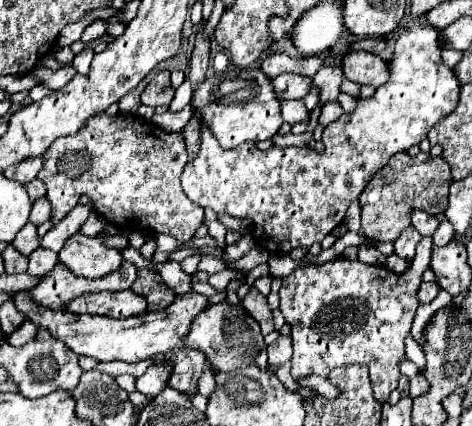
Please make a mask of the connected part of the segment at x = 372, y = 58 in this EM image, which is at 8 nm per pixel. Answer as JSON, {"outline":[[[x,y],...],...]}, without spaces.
{"outline":[[[353,51],[343,59],[343,73],[349,81],[359,85],[381,87],[391,77],[391,67],[385,59],[365,51]]]}

